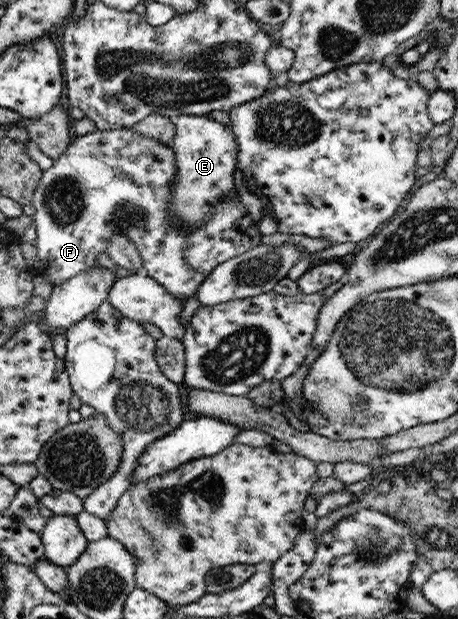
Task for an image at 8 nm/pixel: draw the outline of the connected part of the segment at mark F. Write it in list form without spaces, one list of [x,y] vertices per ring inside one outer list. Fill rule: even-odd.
[[[132,126],[110,131],[96,129],[85,135],[74,135],[66,151],[53,160],[52,167],[43,173],[31,204],[36,208],[33,218],[38,234],[36,246],[40,257],[40,273],[47,277],[53,287],[65,282],[98,265],[97,257],[108,251],[109,239],[114,235],[122,235],[136,244],[144,274],[154,278],[171,295],[185,302],[197,293],[202,281],[211,275],[218,264],[242,255],[261,243],[258,225],[250,218],[239,196],[219,204],[205,225],[194,232],[175,231],[171,223],[167,223],[171,221],[168,218],[171,207],[169,199],[175,173],[173,147],[162,145],[146,135],[136,135]]]

